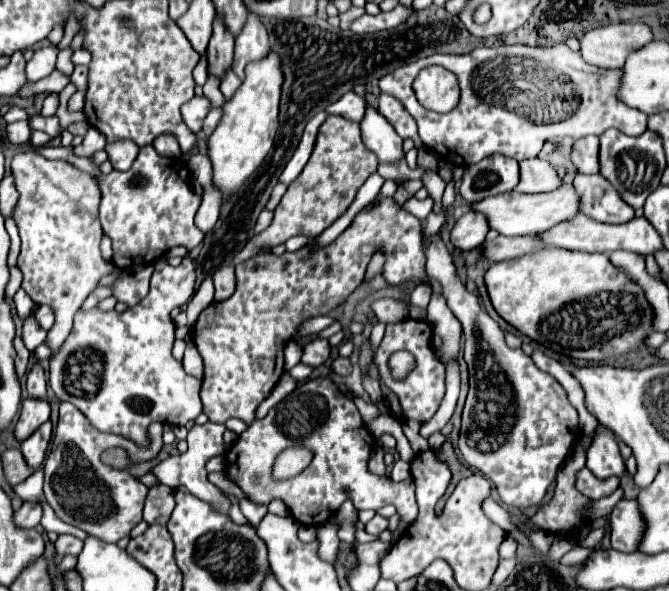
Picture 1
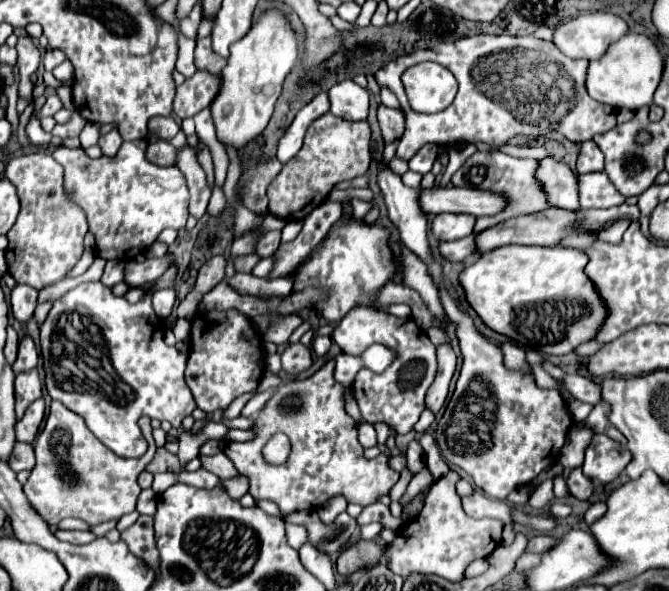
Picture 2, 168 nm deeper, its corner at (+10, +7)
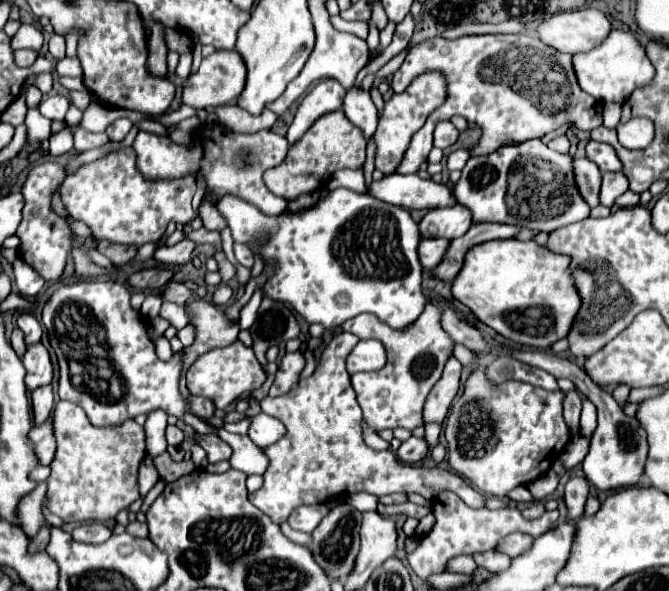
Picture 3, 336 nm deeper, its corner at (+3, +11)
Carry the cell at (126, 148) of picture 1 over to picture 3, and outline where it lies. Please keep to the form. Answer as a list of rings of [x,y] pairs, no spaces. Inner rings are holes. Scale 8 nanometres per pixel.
[[[118,119],[112,125],[108,125],[106,135],[110,137],[110,141],[122,141],[128,135],[130,129],[132,129],[132,121],[130,119]]]

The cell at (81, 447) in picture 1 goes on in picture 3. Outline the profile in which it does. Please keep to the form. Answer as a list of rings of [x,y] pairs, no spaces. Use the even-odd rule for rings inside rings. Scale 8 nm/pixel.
[[[58,401],[52,427],[56,437],[56,455],[48,477],[48,511],[64,523],[88,519],[112,519],[130,503],[140,499],[138,467],[146,457],[144,427],[133,419],[118,429],[94,427],[80,405]]]

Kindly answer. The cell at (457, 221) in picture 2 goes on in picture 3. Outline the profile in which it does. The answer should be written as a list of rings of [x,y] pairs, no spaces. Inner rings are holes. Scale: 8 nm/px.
[[[464,205],[432,209],[420,221],[422,237],[456,239],[456,237],[464,235],[470,227],[472,227],[472,213],[468,213],[468,209],[464,209]]]

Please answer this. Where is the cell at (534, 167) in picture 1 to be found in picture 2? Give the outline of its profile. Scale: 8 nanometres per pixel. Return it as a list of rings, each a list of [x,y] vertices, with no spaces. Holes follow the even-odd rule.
[[[541,159],[541,169],[537,169],[537,179],[545,185],[545,193],[549,193],[549,201],[555,207],[567,211],[579,211],[579,191],[577,191],[577,173],[557,161],[557,159]]]

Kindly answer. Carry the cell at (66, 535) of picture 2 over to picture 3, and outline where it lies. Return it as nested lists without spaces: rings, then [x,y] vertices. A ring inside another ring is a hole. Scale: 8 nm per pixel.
[[[84,523],[84,525],[78,525],[74,531],[72,531],[72,537],[74,541],[80,541],[80,543],[104,543],[108,537],[112,535],[112,531],[104,525],[90,525],[90,523]]]

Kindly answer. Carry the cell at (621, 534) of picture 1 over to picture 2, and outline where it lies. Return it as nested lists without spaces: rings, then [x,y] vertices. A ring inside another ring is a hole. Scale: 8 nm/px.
[[[593,503],[589,509],[587,509],[587,513],[585,513],[585,521],[587,521],[587,525],[591,525],[593,521],[597,521],[601,515],[605,513],[605,503]]]

